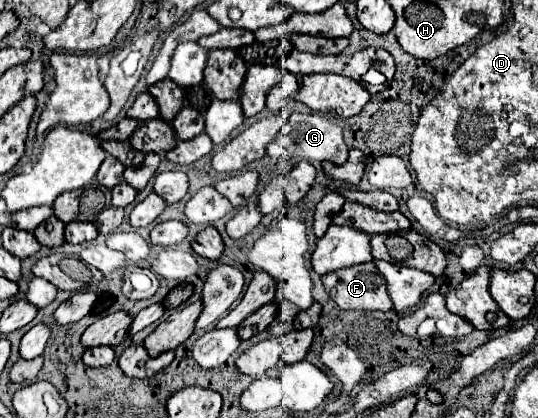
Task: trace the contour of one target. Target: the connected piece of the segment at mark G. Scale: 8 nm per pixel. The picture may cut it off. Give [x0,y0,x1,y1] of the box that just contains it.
[267,114,349,166]

